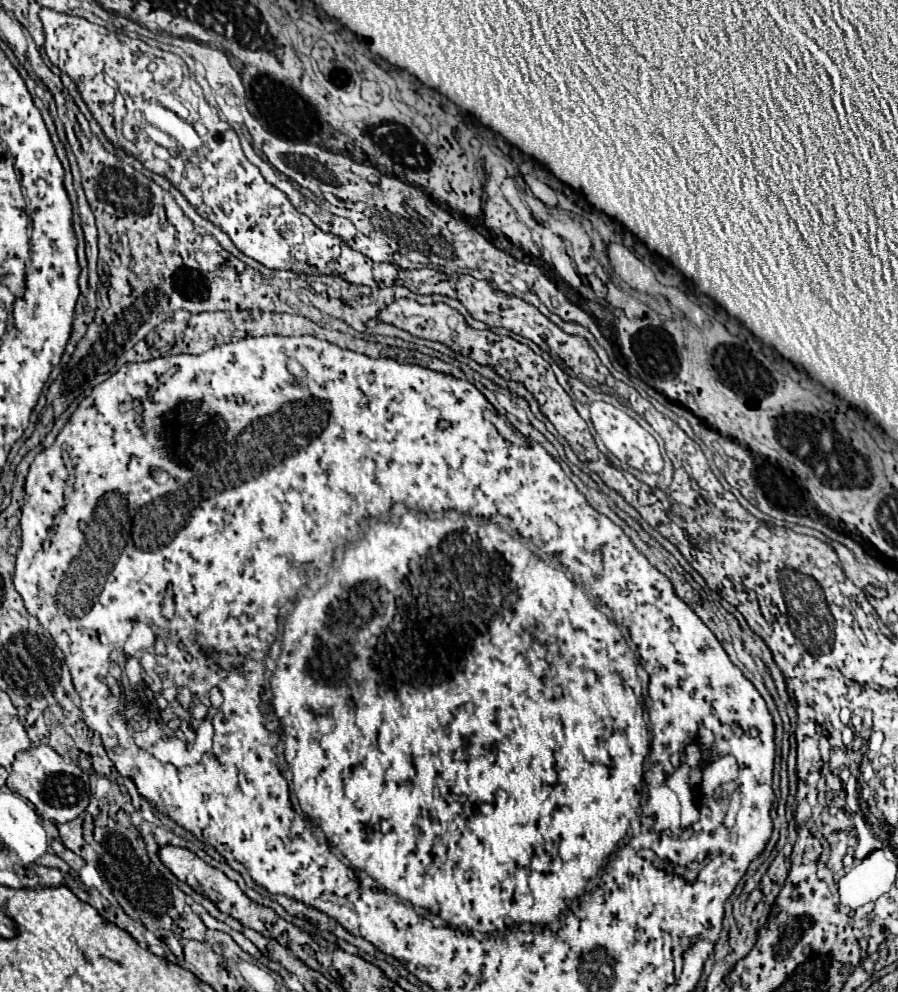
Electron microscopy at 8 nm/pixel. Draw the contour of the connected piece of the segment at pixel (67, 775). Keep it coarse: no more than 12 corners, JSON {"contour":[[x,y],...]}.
{"contour":[[50,746],[18,752],[6,786],[50,822],[90,802],[88,774]]}

